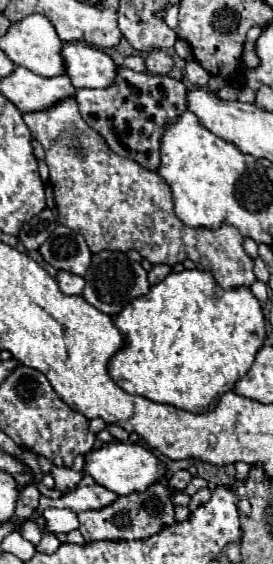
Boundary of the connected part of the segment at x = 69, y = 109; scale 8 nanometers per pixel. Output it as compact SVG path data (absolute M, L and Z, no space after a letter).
M73 98L61 100L59 104L55 104L49 110L23 114L23 120L45 150L45 162L49 166L53 196L55 196L55 206L57 206L57 220L61 224L69 226L71 230L83 234L91 252L137 250L151 264L169 264L169 266L179 264L189 258L197 264L199 270L209 272L213 276L213 280L217 282L217 286L223 290L231 290L231 288L239 288L239 286L249 288L255 282L253 260L243 250L245 238L241 236L241 232L227 224L217 230L185 226L173 212L171 188L167 186L167 182L157 172L149 172L143 166L139 166L137 162L113 154L105 146L103 138L91 126L87 126L87 122L81 118L81 114L77 110L77 102Z

